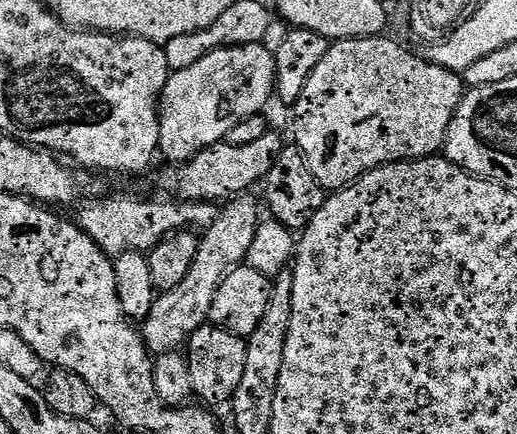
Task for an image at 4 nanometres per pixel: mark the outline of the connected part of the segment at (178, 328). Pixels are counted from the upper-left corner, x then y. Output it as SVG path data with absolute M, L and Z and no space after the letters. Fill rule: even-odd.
M243 195L232 200L226 206L228 209L224 208L219 218L202 234L197 259L193 259L193 267L189 267L185 283L156 296L153 311L149 311L146 321L141 325L143 342L152 354L169 353L186 346L189 338L202 325L208 324L219 288L232 269L238 269L246 262L249 247L253 247L253 237L257 235L261 214L249 198L250 196Z

